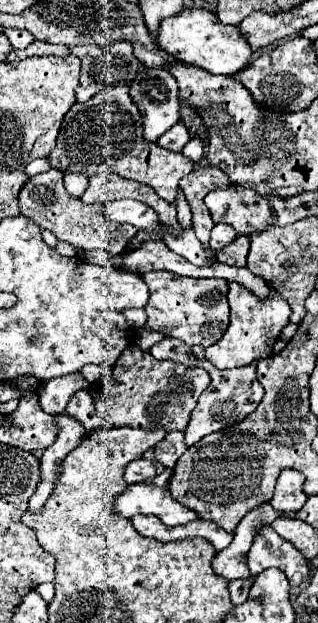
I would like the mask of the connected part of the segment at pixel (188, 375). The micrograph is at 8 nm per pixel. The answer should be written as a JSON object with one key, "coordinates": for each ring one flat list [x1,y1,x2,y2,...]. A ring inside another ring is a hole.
{"coordinates":[[136,345,126,347,114,363,110,375,96,385,90,393,96,413,114,427,140,427,140,429,166,429,184,431,200,393,210,385,210,375,200,367,186,367,176,361,158,361,150,353,140,351]]}

